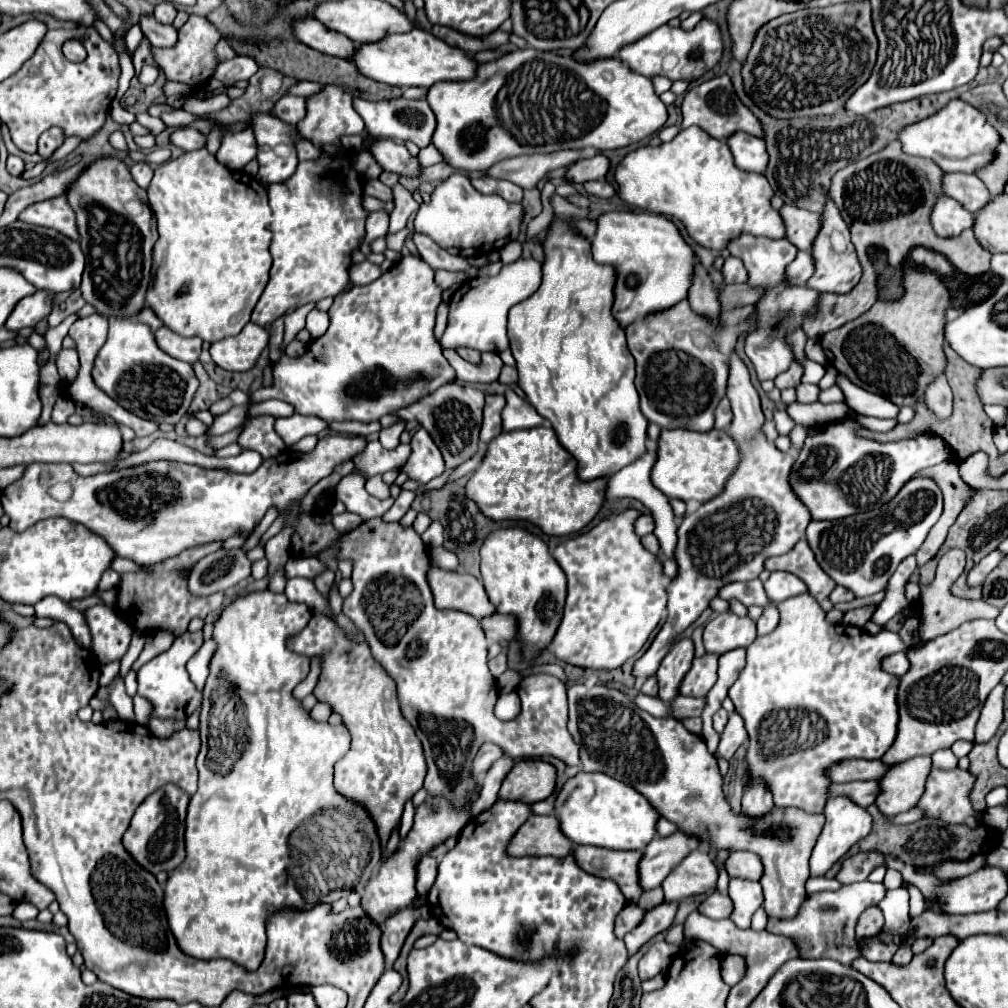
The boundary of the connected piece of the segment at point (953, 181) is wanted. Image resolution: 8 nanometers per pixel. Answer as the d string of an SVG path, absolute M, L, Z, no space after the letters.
M965 172L943 174L941 186L943 186L945 196L961 202L961 206L965 206L965 210L969 210L969 212L977 212L991 198L985 184L977 176L965 174Z

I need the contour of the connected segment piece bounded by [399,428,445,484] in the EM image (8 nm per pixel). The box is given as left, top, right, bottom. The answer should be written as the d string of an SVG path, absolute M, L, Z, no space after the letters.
M419 428L413 434L411 448L413 448L413 452L411 452L409 460L399 470L399 472L405 472L409 480L427 484L429 480L433 480L435 476L441 476L445 472L443 456L425 428Z

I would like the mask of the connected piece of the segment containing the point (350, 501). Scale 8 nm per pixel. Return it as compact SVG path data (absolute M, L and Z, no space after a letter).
M349 474L339 480L337 498L345 504L347 512L353 512L363 520L383 516L393 504L393 498L387 498L387 500L373 498L365 490L365 478L361 478L359 474Z

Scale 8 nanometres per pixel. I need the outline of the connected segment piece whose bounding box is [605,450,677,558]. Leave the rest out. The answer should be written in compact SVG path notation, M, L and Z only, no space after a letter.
M649 450L645 456L641 456L639 460L635 460L633 464L625 466L623 470L619 470L617 474L613 474L609 480L607 480L607 486L605 486L605 500L611 500L611 498L635 498L639 502L643 502L643 506L653 514L655 518L655 536L659 538L661 542L661 552L665 558L673 558L675 554L675 546L677 546L677 524L673 522L673 508L669 506L669 498L665 494L661 494L653 484L651 484L651 468L655 464L655 450Z

